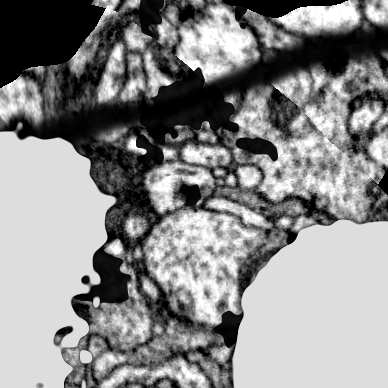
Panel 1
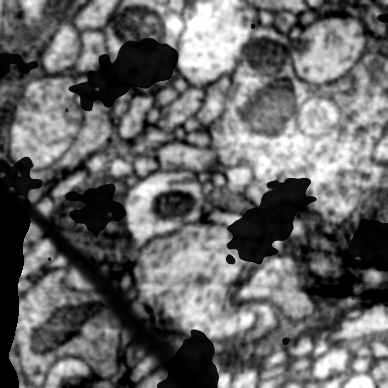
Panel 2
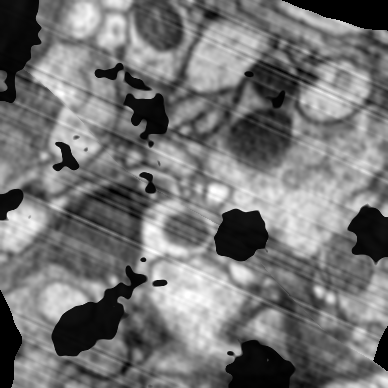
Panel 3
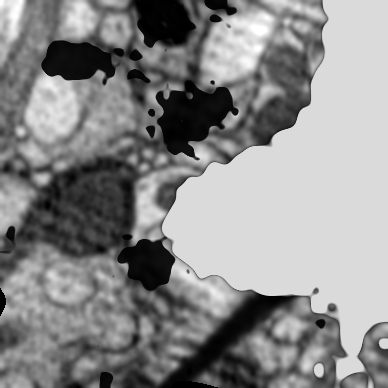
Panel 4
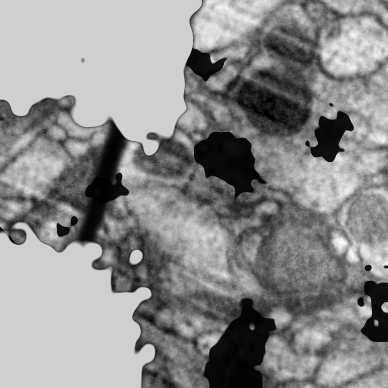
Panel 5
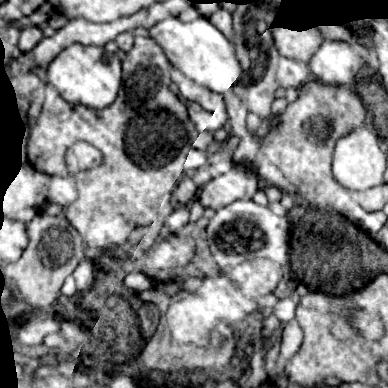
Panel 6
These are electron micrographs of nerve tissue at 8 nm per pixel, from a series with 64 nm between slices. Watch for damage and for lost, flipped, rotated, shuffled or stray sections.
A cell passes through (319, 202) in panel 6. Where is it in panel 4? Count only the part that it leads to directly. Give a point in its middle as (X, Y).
(117, 110)

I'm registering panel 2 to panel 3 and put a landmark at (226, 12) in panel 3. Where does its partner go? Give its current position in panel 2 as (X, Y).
(204, 0)

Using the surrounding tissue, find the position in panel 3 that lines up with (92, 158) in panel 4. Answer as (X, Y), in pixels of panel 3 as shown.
(106, 185)

